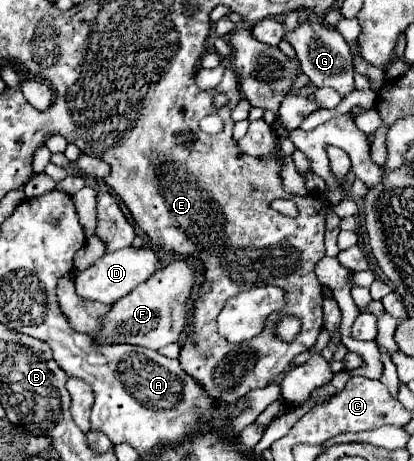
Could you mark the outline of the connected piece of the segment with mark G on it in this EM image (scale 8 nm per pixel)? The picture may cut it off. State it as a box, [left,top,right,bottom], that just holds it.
[284,22,355,96]

